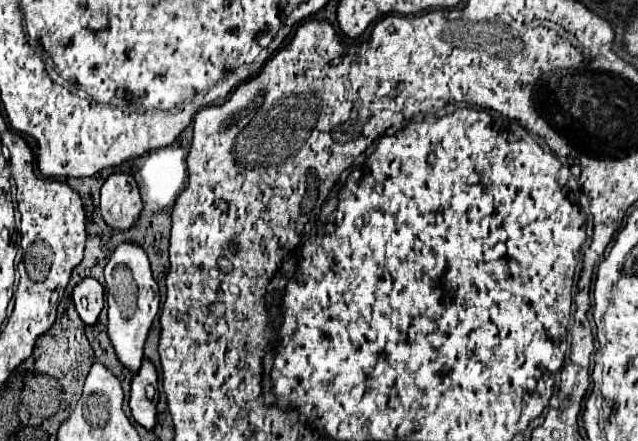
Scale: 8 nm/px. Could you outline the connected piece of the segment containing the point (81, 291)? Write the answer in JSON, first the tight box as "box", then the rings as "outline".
{"box":[74,278,104,324],"outline":[[[84,278],[80,284],[74,286],[74,304],[84,324],[96,324],[98,314],[104,306],[102,284],[94,278]]]}

